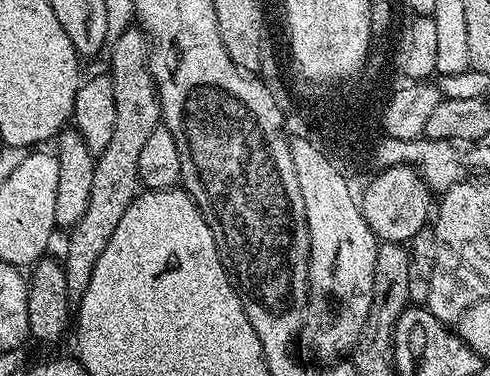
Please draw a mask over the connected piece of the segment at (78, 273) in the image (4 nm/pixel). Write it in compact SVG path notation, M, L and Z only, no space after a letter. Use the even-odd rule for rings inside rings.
M127 28L110 42L109 53L110 49L109 76L113 83L113 103L117 103L117 123L113 126L109 147L105 147L105 151L96 156L89 207L85 207L85 215L81 215L74 229L70 230L67 258L62 258L61 261L67 280L67 290L75 299L82 297L85 287L89 287L89 279L93 279L93 267L97 267L101 251L105 251L113 231L117 231L117 223L121 223L121 215L125 215L129 203L140 192L141 150L145 148L149 135L153 135L153 131L161 125L159 90L147 65L149 41L142 28Z

